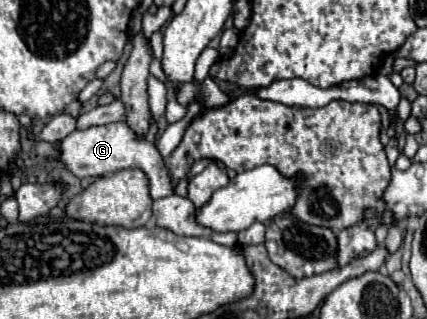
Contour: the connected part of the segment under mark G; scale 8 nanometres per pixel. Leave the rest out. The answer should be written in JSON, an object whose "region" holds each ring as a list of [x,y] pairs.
{"region":[[[127,121],[101,125],[101,127],[89,127],[83,131],[75,129],[71,135],[67,135],[59,143],[59,147],[61,147],[61,161],[79,179],[101,177],[101,175],[115,173],[121,169],[143,169],[149,177],[149,189],[151,189],[153,199],[167,197],[173,193],[173,187],[169,183],[169,175],[165,173],[165,167],[163,167],[163,157],[159,155],[157,147],[153,143],[149,143],[145,137],[137,135],[129,127]]]}

